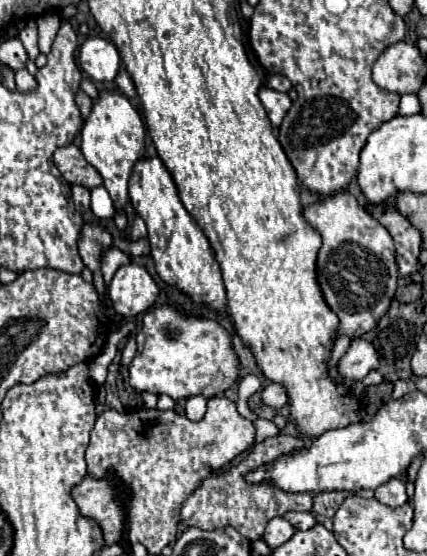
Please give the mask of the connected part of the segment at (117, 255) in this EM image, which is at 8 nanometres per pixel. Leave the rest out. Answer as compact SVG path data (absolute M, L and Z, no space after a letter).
M115 246L103 250L101 252L101 272L103 272L105 284L111 282L111 276L113 276L113 272L117 272L119 266L129 264L129 262L131 262L131 258L125 252L121 252L119 248L115 248Z

